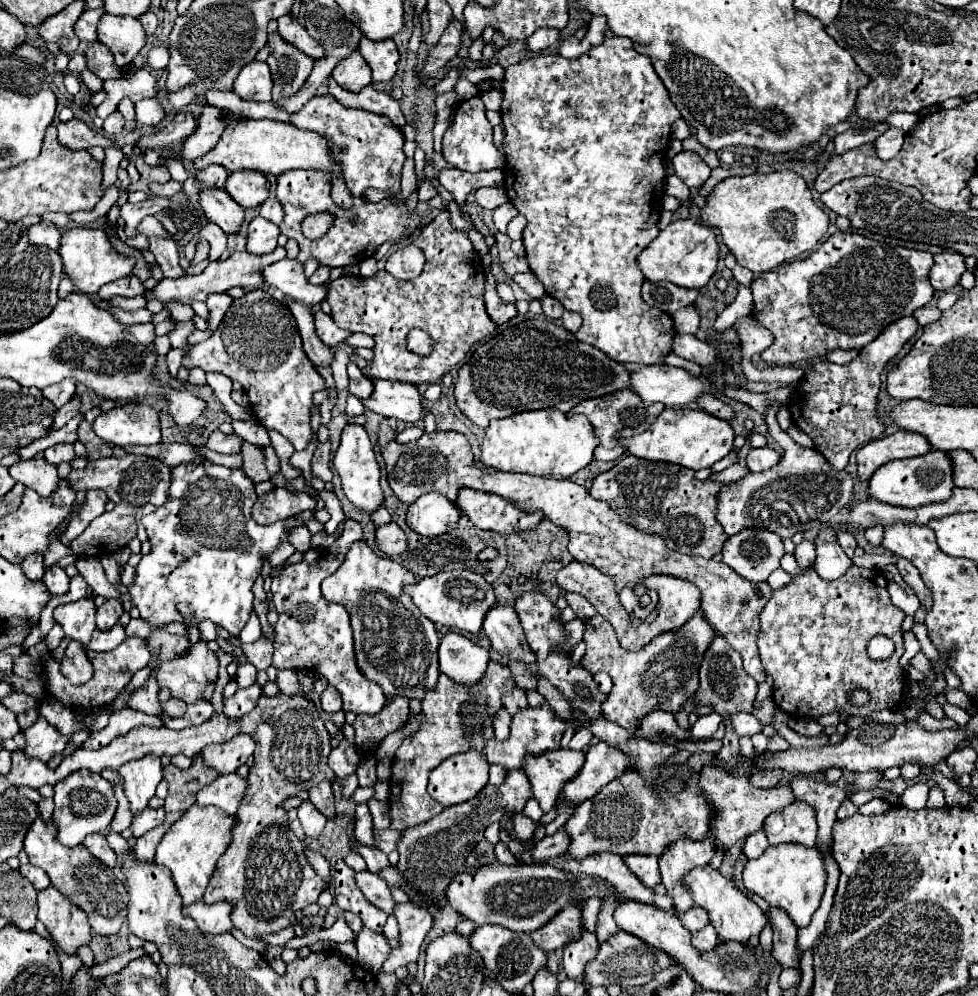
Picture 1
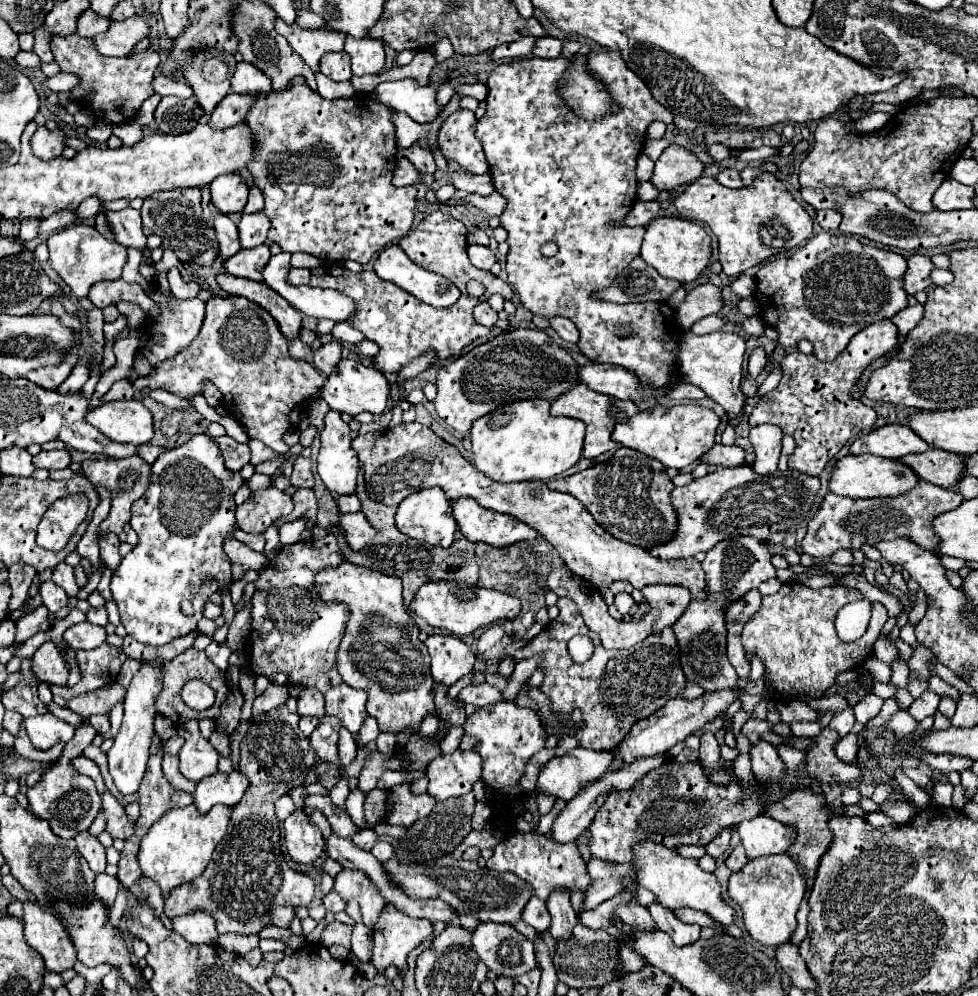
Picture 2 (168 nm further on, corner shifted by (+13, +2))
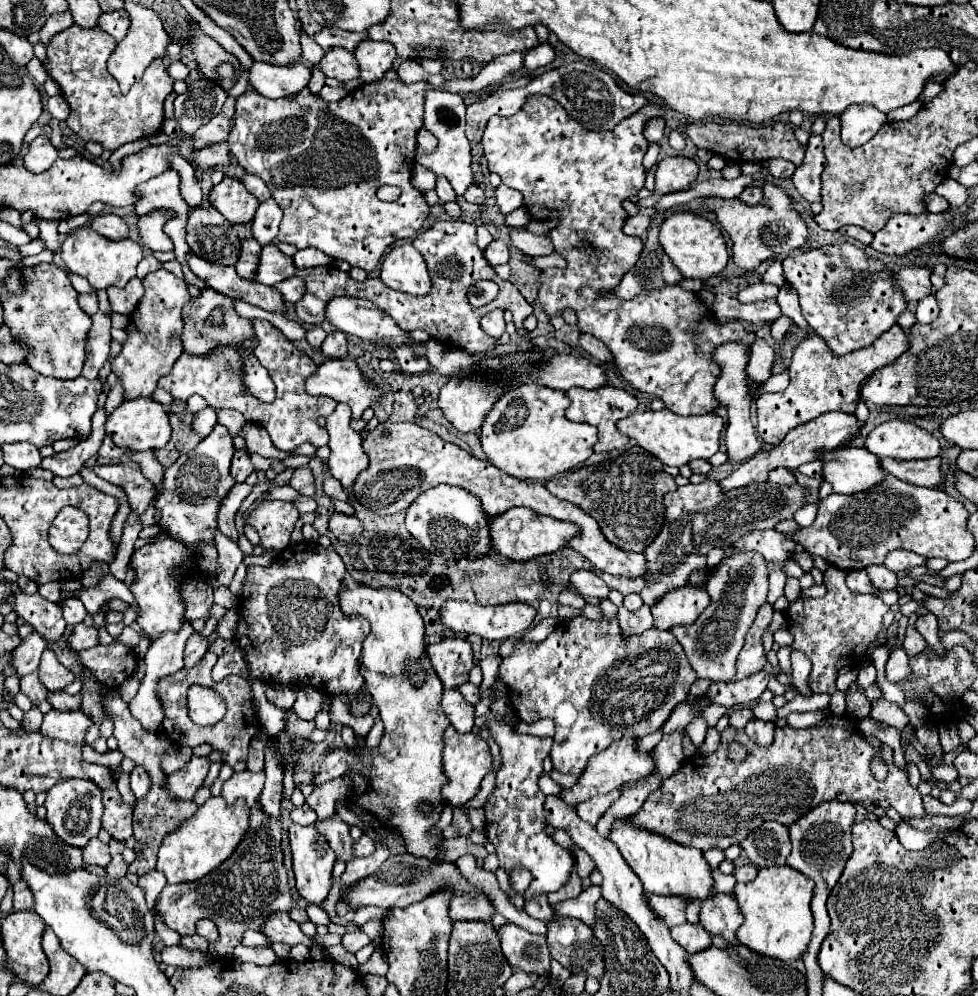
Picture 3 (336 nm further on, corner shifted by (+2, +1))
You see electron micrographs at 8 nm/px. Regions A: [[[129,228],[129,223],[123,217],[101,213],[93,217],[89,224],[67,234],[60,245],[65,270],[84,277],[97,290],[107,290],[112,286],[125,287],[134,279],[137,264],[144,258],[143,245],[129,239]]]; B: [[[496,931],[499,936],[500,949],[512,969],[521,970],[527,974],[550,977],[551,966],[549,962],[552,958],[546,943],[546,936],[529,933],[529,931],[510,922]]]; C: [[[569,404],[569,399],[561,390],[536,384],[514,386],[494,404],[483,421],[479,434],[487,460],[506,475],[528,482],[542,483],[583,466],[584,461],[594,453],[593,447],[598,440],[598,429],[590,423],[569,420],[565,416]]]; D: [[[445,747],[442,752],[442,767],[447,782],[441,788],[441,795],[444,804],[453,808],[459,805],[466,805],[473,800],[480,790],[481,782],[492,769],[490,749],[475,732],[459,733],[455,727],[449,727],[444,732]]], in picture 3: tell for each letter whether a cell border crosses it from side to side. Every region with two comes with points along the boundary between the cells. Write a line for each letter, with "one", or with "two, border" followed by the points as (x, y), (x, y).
A: two, border (88, 225), (113, 240), (128, 238)
B: one
C: one
D: one

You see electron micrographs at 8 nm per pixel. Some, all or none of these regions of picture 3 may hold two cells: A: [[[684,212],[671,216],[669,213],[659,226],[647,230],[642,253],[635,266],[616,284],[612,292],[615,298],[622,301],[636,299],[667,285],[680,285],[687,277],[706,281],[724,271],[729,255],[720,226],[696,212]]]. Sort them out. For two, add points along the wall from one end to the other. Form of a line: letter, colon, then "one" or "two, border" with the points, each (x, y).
A: two, border (658, 226), (658, 243), (683, 278)

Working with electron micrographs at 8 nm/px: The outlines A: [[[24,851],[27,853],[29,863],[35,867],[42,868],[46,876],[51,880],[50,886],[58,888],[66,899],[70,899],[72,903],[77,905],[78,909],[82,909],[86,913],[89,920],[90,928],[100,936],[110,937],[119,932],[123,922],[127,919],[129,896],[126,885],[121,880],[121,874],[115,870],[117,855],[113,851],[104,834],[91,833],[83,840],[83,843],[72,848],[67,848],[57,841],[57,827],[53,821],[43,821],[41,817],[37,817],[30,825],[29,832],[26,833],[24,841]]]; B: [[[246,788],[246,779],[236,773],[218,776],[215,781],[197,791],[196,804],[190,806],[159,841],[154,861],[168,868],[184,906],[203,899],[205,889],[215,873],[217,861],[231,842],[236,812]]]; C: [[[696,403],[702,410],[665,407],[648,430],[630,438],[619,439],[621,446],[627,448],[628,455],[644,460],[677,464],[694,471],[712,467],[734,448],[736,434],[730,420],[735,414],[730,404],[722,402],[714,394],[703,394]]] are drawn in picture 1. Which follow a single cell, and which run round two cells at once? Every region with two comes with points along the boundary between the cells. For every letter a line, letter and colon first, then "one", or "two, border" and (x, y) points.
A: two, border (82, 843), (93, 856), (113, 867)
B: two, border (196, 804), (213, 805), (235, 815)
C: two, border (702, 410), (716, 417), (729, 421)

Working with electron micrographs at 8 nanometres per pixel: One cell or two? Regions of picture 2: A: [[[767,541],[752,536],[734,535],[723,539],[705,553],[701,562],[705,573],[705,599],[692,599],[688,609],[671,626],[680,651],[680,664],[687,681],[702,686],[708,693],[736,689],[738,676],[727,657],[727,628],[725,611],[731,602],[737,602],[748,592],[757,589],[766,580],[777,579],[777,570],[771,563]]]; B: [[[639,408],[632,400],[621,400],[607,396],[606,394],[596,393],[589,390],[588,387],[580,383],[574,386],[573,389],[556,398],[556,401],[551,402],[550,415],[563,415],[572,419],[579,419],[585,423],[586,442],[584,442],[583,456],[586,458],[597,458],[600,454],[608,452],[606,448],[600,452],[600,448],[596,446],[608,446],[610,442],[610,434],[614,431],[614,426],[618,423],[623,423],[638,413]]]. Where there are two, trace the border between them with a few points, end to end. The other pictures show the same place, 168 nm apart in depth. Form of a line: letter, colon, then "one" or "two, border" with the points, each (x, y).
A: one
B: one

